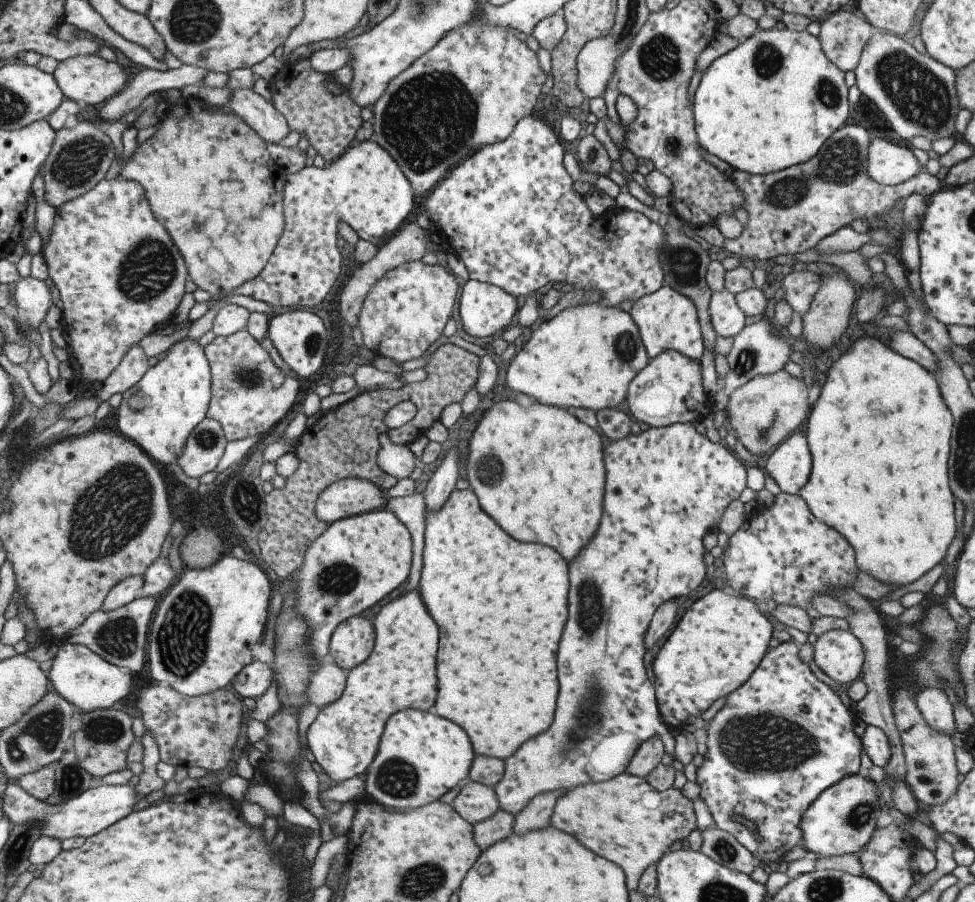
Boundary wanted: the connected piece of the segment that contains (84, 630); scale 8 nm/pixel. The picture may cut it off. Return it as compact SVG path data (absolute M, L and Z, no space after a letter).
M141 597L134 598L118 609L110 611L98 609L82 620L81 624L72 628L66 638L56 645L65 643L83 645L105 662L117 665L122 670L128 672L141 670L146 664L146 636L156 603L155 598Z

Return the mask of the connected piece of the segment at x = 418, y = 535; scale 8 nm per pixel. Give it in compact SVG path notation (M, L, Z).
M419 493L411 496L390 498L385 508L391 511L409 531L412 555L410 560L410 571L405 582L405 591L418 588L419 573L422 565L422 548L424 533L424 502Z

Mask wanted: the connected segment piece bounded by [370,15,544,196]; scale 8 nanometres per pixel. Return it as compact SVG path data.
M478 15L478 20L474 21L473 23L470 22L469 25L465 25L464 27L459 27L453 30L450 30L449 32L445 33L445 36L441 37L441 40L435 46L432 46L425 54L422 54L420 57L417 57L417 60L414 60L403 72L400 72L395 78L392 78L385 87L385 92L382 92L382 95L372 104L370 107L372 110L372 136L370 140L375 141L385 152L387 152L388 156L391 157L395 164L401 169L401 172L405 175L405 178L408 180L408 183L410 184L410 187L412 188L414 196L427 196L432 190L433 187L445 177L447 172L451 170L453 167L456 167L459 163L463 162L471 153L474 153L479 147L485 146L485 145L492 145L499 141L505 140L506 136L509 136L509 133L513 130L513 127L515 124L517 124L518 120L521 120L523 117L527 117L531 114L531 110L533 110L533 106L535 106L535 102L539 100L541 97L541 93L539 90L541 90L541 86L543 86L544 82L544 72L541 71L541 68L539 67L539 64L537 63L537 58L535 57L535 54L533 51L529 50L524 42L521 42L521 39L513 36L511 34L507 34L507 30L505 30L503 27L490 27L486 23L483 23L480 20L480 16Z

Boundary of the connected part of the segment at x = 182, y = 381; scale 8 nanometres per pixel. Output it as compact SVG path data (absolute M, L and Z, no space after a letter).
M181 340L168 348L167 355L143 373L137 384L121 394L121 401L115 414L117 428L124 437L133 441L151 460L169 468L182 453L189 433L206 417L210 393L210 368L203 349L197 341Z

